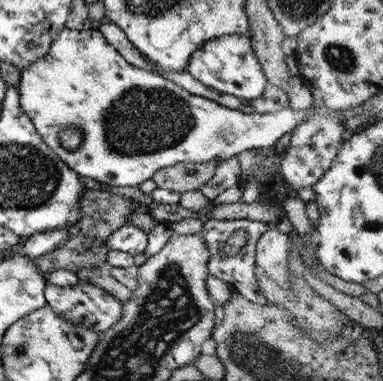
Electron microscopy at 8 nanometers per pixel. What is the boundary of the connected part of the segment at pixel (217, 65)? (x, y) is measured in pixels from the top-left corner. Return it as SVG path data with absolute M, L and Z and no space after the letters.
M240 34L223 35L210 38L191 54L186 67L195 81L212 90L236 96L239 99L251 100L263 94L267 80L251 50L250 39Z

